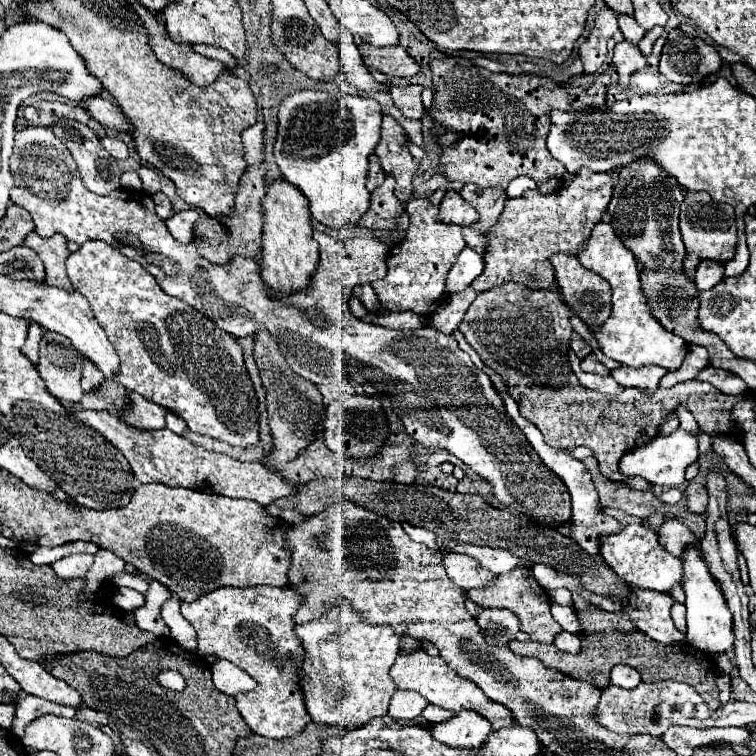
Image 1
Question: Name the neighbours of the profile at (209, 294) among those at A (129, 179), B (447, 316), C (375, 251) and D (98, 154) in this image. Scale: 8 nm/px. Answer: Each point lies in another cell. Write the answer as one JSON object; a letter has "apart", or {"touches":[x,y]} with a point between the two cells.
{"A":{"touches":[132,189]},"B":{"touches":[438,329]},"C":{"touches":[343,246]},"D":{"touches":[78,169]}}

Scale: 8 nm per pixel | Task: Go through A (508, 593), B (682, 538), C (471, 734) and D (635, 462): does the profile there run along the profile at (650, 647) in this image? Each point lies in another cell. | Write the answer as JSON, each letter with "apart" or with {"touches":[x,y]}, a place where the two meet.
{"A":{"touches":[541,642]},"B":"apart","C":"apart","D":"apart"}

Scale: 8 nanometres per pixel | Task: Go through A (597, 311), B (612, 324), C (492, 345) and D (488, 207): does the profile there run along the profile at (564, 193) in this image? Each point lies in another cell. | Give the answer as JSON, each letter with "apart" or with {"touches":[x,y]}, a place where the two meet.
{"A":{"touches":[562,254]},"B":{"touches":[589,236]},"C":{"touches":[514,282]},"D":{"touches":[498,217]}}

